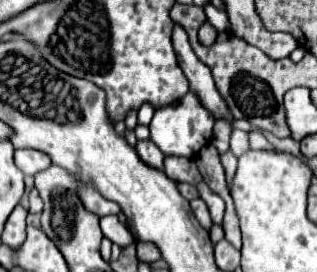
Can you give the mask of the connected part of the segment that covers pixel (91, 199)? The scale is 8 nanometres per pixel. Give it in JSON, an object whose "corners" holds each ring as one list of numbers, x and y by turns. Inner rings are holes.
{"corners":[[79,181,77,183,77,195,79,195,81,203,85,205,85,209,91,211,91,213,95,213,95,215,99,215,99,217,105,217,109,213,115,213,117,215,121,211,117,203,107,201,105,197,101,197,101,193,91,183]]}

